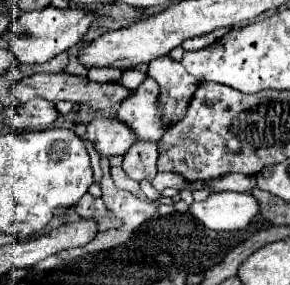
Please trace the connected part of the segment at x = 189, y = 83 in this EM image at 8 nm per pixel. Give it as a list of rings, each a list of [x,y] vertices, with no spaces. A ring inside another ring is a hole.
[[[168,55],[150,61],[148,75],[154,77],[156,83],[160,85],[164,125],[170,127],[184,117],[186,105],[194,91],[198,89],[198,81],[190,73],[186,73],[186,69],[178,61],[174,61]]]

